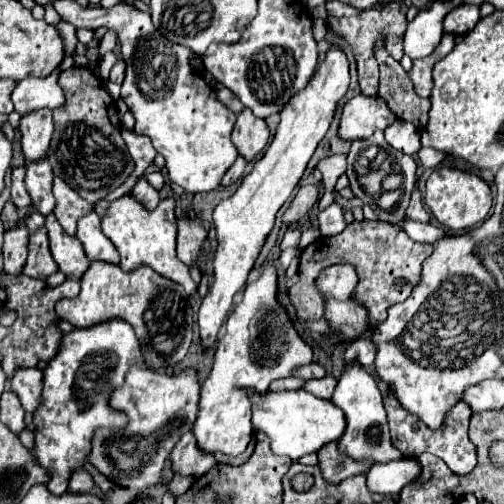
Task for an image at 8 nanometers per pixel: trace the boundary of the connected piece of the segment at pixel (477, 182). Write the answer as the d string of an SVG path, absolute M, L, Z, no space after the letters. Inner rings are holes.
M437 168L425 186L425 204L433 212L439 224L451 230L465 230L483 222L493 206L493 194L489 184L477 174L457 168Z

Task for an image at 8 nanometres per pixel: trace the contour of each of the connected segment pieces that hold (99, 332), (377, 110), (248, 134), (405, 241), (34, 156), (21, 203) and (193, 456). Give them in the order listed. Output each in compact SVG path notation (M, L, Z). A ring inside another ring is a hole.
M109 320L91 328L75 328L71 334L63 336L59 354L49 360L43 370L43 404L33 416L33 424L37 426L33 456L51 472L51 482L47 484L49 492L67 492L71 472L85 464L95 428L121 428L127 424L125 414L109 408L109 394L123 384L131 366L145 366L145 360L133 328L123 320ZM95 356L105 356L107 370L83 370Z
M355 96L341 112L339 136L341 140L367 140L375 130L385 130L395 122L395 114L389 110L387 102L379 96Z
M243 110L237 114L237 124L233 128L233 144L237 152L247 160L255 160L257 154L261 154L269 142L269 128L265 120L251 114L251 110Z
M355 220L341 234L337 234L333 238L321 236L317 242L309 244L301 252L299 282L293 288L289 288L289 296L291 296L291 302L293 302L299 318L321 320L325 314L325 298L319 292L319 288L315 286L317 276L327 266L351 264L359 276L353 298L367 310L371 326L377 326L379 322L385 320L387 308L397 302L403 302L411 294L413 286L419 284L421 264L431 252L433 252L433 244L413 242L411 238L407 238L407 234L403 232L401 226L395 226L389 222L371 222L371 220L357 222Z
M49 108L35 110L21 118L21 146L27 162L39 162L47 156L51 134L53 134L53 118Z
M17 166L11 172L11 200L17 208L29 208L31 198L25 188L25 166Z
M189 430L175 444L175 448L171 452L171 462L173 462L173 472L199 478L215 464L215 458L211 454L203 454L203 450L199 450L193 430Z

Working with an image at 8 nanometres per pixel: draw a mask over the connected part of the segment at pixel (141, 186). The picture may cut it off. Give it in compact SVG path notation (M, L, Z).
M145 178L137 180L137 184L131 188L131 196L141 202L147 210L153 210L159 204L159 192Z

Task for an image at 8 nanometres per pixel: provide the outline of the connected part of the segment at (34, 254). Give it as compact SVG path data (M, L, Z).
M41 226L35 232L29 232L29 256L23 274L31 278L49 278L53 272L57 272L57 264L49 252L49 238L45 226Z

